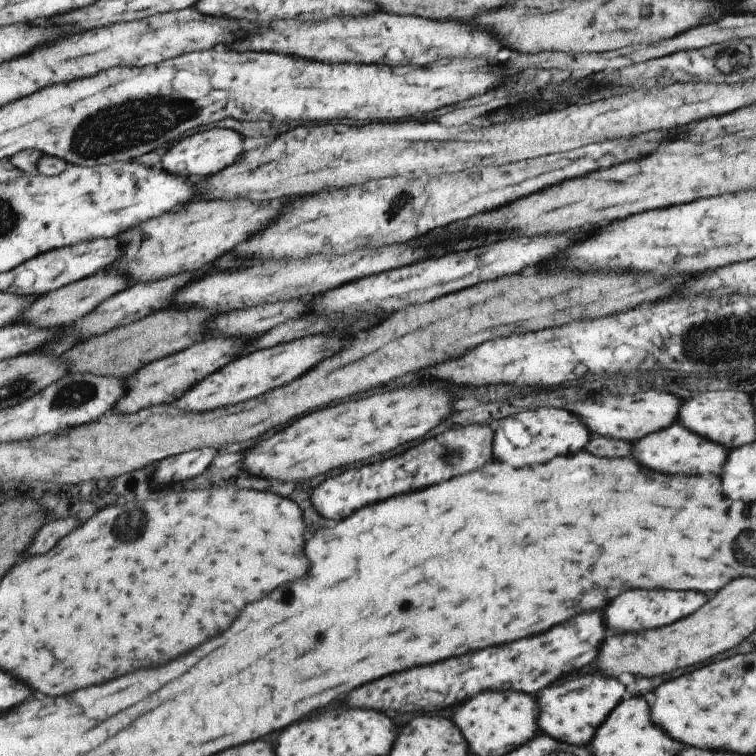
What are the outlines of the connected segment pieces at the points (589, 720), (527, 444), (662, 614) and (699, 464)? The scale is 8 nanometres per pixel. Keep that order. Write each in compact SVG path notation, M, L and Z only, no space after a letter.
M600 674L570 676L564 680L564 684L552 684L538 694L540 732L571 745L588 745L595 731L620 702L624 692L626 692L624 684L620 684L614 678L604 678Z
M558 407L534 408L504 417L502 426L494 432L494 458L512 466L532 466L534 462L544 464L554 456L566 456L580 452L588 438L590 430L576 414Z
M628 590L628 592L620 594L604 610L604 620L606 620L606 626L610 630L614 630L614 632L640 633L640 630L668 626L668 624L672 624L672 622L676 622L680 618L686 618L686 616L694 614L700 606L704 606L706 600L708 598L704 594L698 594L698 592L670 592L670 590L646 592L646 590Z
M674 423L666 430L650 434L644 440L640 440L638 444L634 444L634 458L646 468L650 466L654 470L662 470L662 474L700 474L700 476L704 476L704 474L712 474L714 470L716 470L716 474L720 474L722 462L726 460L728 452L728 449L718 446L716 442L708 442L700 434L692 434L682 424Z

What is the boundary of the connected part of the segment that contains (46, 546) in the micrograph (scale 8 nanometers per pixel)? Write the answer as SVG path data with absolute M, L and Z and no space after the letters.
M76 516L45 523L34 536L33 542L30 542L26 558L34 556L34 554L46 554L46 550L52 550L60 538L64 538L68 532L72 532L76 528L76 524L80 524Z

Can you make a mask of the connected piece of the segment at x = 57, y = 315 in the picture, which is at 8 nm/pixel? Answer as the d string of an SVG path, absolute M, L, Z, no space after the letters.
M104 268L104 272L100 270L98 274L94 274L90 278L78 280L78 282L68 284L64 288L58 288L50 294L41 295L34 304L28 306L26 314L22 314L22 318L20 318L20 323L30 324L36 328L61 328L68 327L70 322L76 322L76 320L88 316L88 312L92 313L94 308L97 308L96 304L104 302L106 298L113 297L116 292L125 290L131 285L128 276L124 278L120 274L114 274L114 270L117 269Z

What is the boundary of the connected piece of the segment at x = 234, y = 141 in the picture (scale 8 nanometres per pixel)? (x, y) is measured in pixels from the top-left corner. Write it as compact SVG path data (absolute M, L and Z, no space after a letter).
M204 130L196 132L196 136L188 136L178 140L164 156L162 156L163 170L169 174L181 175L183 178L202 180L210 175L233 165L242 156L242 138L234 130Z

